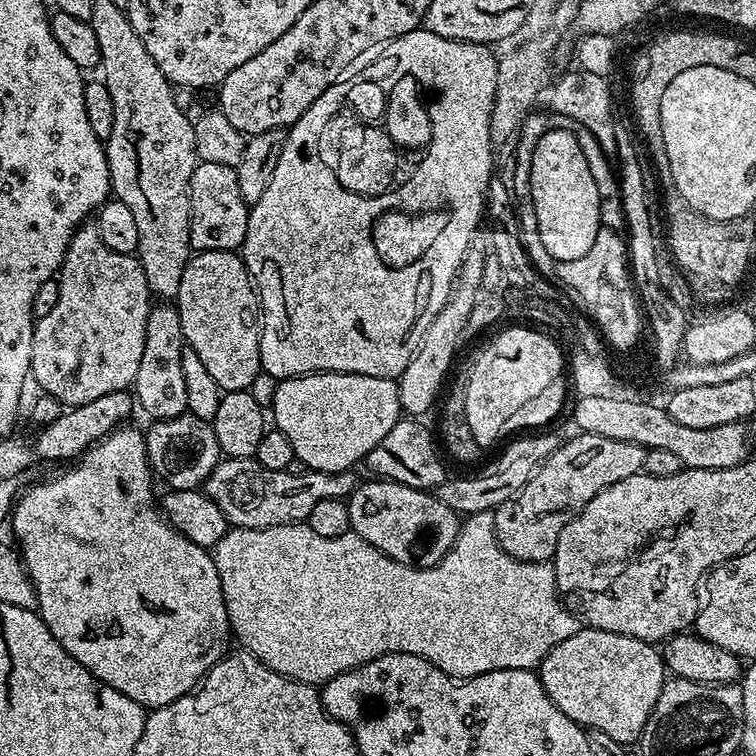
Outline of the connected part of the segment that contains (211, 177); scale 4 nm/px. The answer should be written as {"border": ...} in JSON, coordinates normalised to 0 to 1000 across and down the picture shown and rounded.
{"border":[[[288,214],[261,216],[249,247],[254,279],[251,320],[259,333],[306,333],[316,329],[325,315],[329,270],[315,251],[312,224]]]}

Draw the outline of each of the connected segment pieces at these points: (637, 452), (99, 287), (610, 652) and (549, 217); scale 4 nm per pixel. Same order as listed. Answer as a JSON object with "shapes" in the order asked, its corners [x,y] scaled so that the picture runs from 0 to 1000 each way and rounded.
{"shapes":[[[[762,574],[758,582],[746,582],[738,593],[728,601],[720,612],[705,623],[701,638],[680,653],[669,664],[664,664],[653,673],[656,680],[656,710],[661,725],[669,728],[687,741],[717,746],[729,742],[735,733],[738,706],[755,688],[780,664],[780,659],[790,656],[802,643],[812,643],[815,635],[845,630],[852,622],[852,599],[854,594],[839,585],[823,585],[817,579],[796,579],[791,574]]],[[[112,294],[93,315],[93,325],[85,337],[77,361],[77,397],[66,415],[46,425],[42,437],[41,501],[48,503],[52,517],[69,524],[82,537],[102,540],[135,521],[163,519],[180,507],[183,479],[188,479],[188,463],[193,452],[193,426],[198,406],[198,388],[193,362],[179,337],[156,336],[135,320],[130,299]]],[[[769,828],[763,836],[754,839],[754,844],[749,844],[749,849],[738,849],[738,854],[722,865],[720,874],[712,880],[712,893],[722,918],[728,918],[733,934],[738,934],[749,950],[774,966],[806,974],[815,984],[840,985],[870,929],[870,918],[876,918],[881,880],[874,858],[866,851],[833,844],[828,839],[812,839],[807,833]]],[[[720,175],[705,193],[698,217],[701,257],[705,258],[717,325],[735,347],[770,343],[786,324],[795,294],[790,243],[766,188],[761,183],[750,185],[746,180]]]]}

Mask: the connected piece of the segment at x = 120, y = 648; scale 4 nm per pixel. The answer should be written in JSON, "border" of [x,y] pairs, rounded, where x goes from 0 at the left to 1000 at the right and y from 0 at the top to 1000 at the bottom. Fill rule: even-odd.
{"border":[[[160,563],[146,573],[140,581],[131,582],[99,612],[86,618],[90,620],[81,630],[74,630],[70,635],[54,634],[44,640],[22,661],[13,684],[13,694],[16,693],[16,704],[21,708],[22,717],[20,716],[20,718],[32,720],[29,739],[48,782],[48,804],[61,823],[66,839],[71,839],[71,844],[82,854],[82,860],[87,860],[87,865],[93,865],[103,876],[108,876],[108,881],[114,881],[114,886],[119,886],[119,892],[124,892],[135,902],[151,907],[151,913],[167,918],[167,923],[183,929],[193,939],[200,939],[247,921],[269,901],[270,896],[275,893],[275,888],[303,861],[304,827],[299,796],[294,786],[294,770],[280,742],[279,729],[251,717],[251,712],[241,708],[234,698],[229,698],[221,688],[214,685],[210,676],[196,677],[196,671],[201,667],[200,646],[204,626],[196,614],[190,571],[187,567],[169,565]]]}

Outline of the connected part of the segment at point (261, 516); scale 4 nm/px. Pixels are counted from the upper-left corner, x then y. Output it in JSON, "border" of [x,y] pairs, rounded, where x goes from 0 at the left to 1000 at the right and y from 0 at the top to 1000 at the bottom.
{"border":[[[292,606],[283,622],[271,632],[267,648],[283,664],[288,664],[288,675],[299,680],[303,694],[315,698],[356,698],[357,696],[384,696],[406,689],[410,675],[421,669],[421,664],[433,661],[455,661],[464,656],[472,643],[474,631],[470,623],[458,624],[415,624],[405,622],[399,627],[384,627],[380,622],[352,622],[337,606],[315,608]]]}

